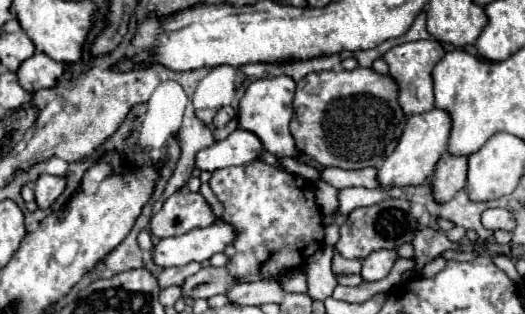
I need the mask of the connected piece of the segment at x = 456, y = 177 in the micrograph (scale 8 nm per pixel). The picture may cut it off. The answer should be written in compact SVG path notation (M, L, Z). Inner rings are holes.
M444 152L436 164L432 188L438 202L448 202L458 190L466 188L468 180L468 158L452 158Z

